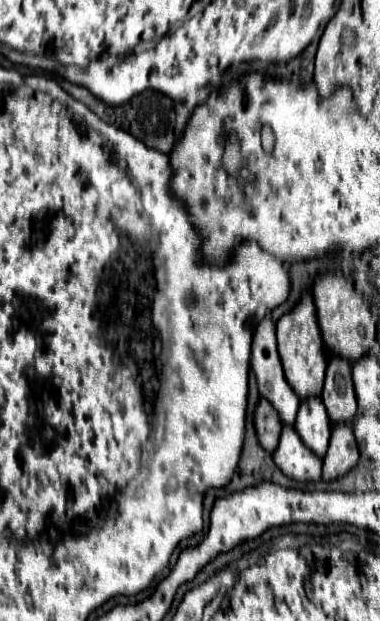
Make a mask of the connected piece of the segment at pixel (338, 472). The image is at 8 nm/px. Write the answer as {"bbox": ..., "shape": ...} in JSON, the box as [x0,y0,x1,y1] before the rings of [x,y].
{"bbox":[322,424,360,482],"shape":[[[338,424],[332,428],[332,438],[328,452],[322,462],[322,480],[330,482],[330,478],[342,478],[346,470],[352,470],[360,458],[354,432],[350,426]]]}

